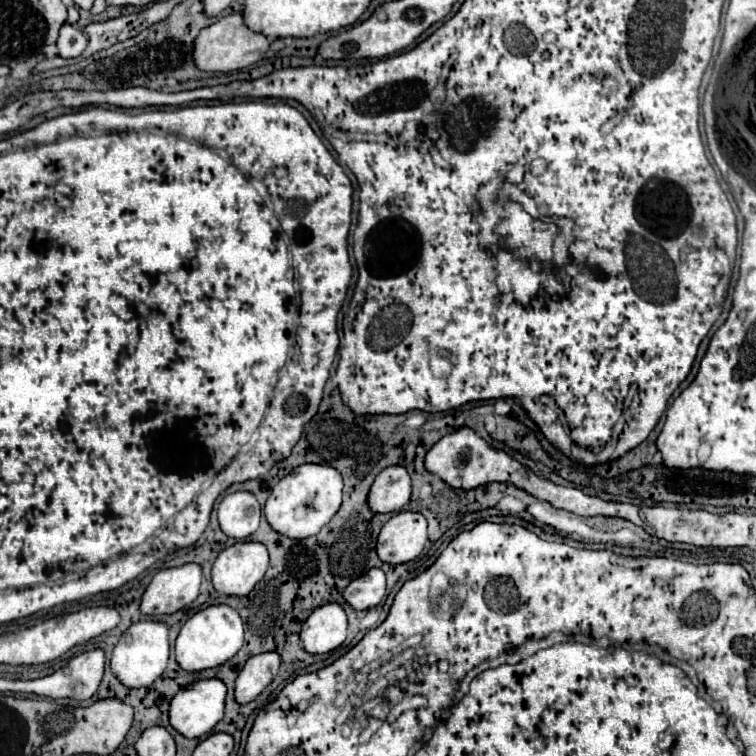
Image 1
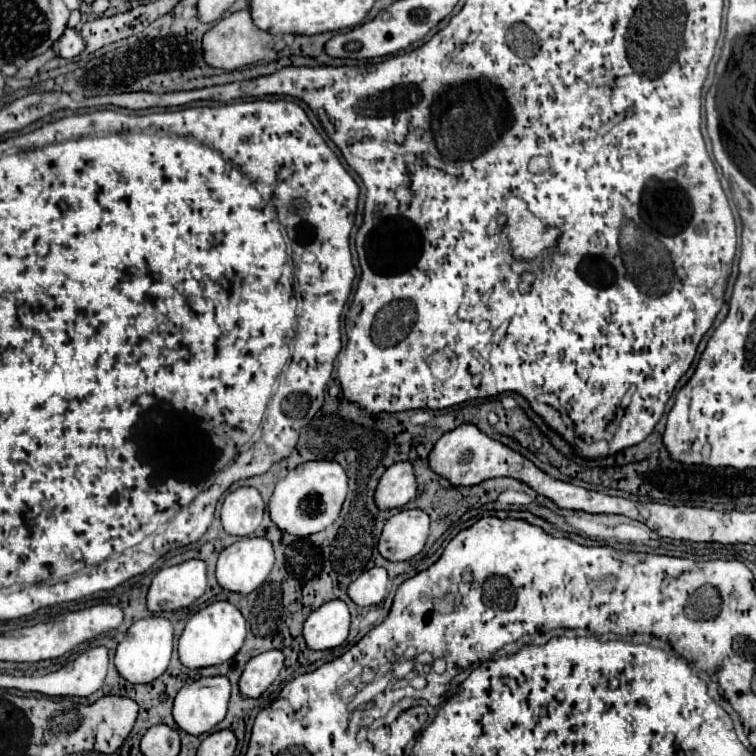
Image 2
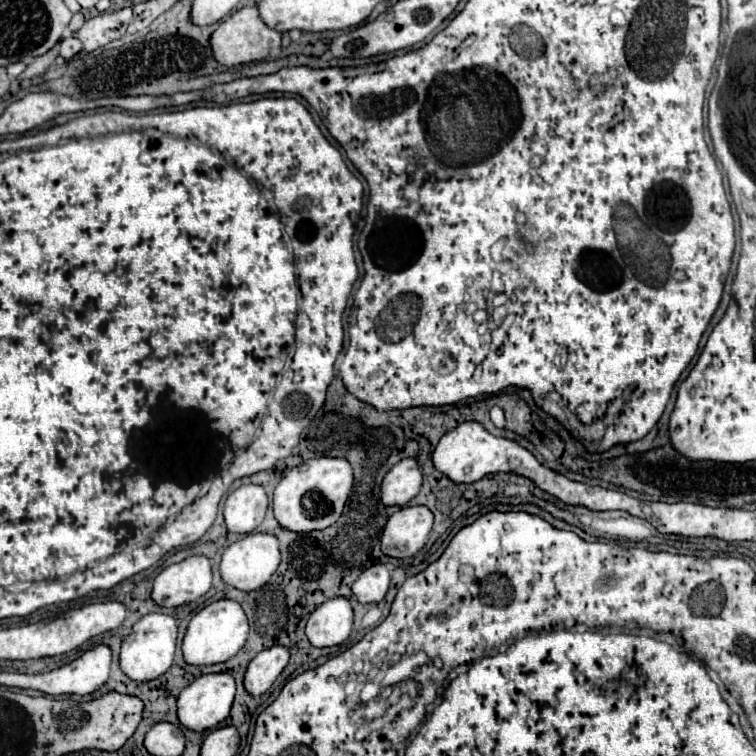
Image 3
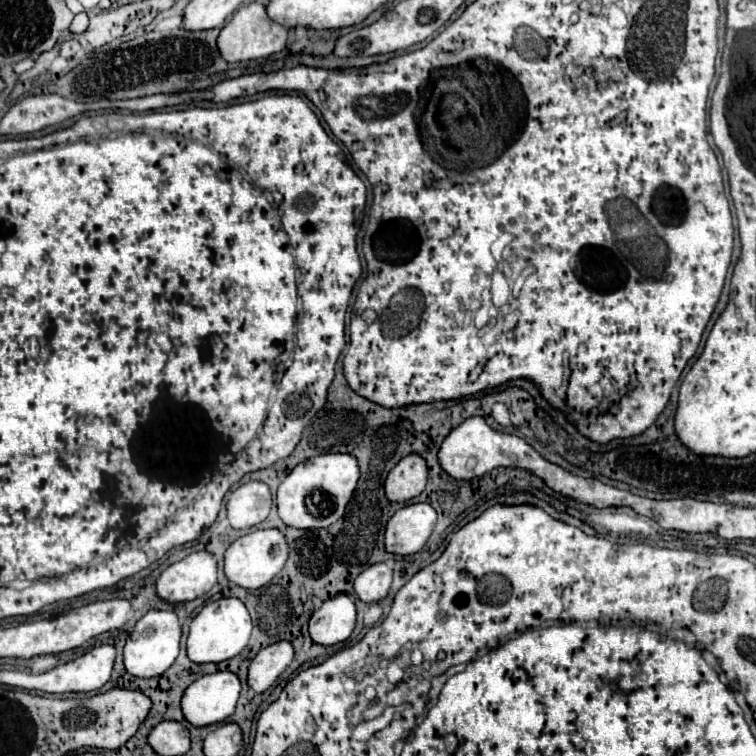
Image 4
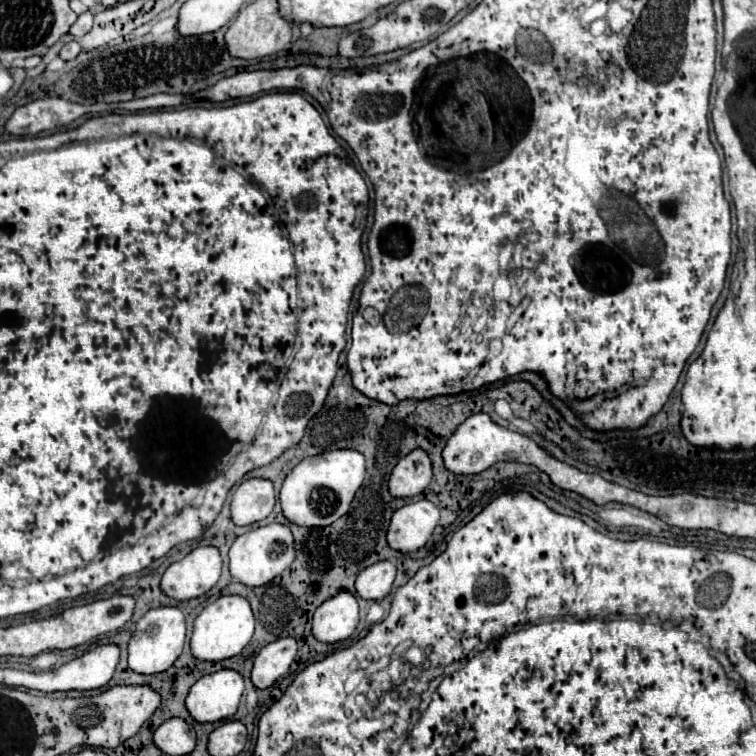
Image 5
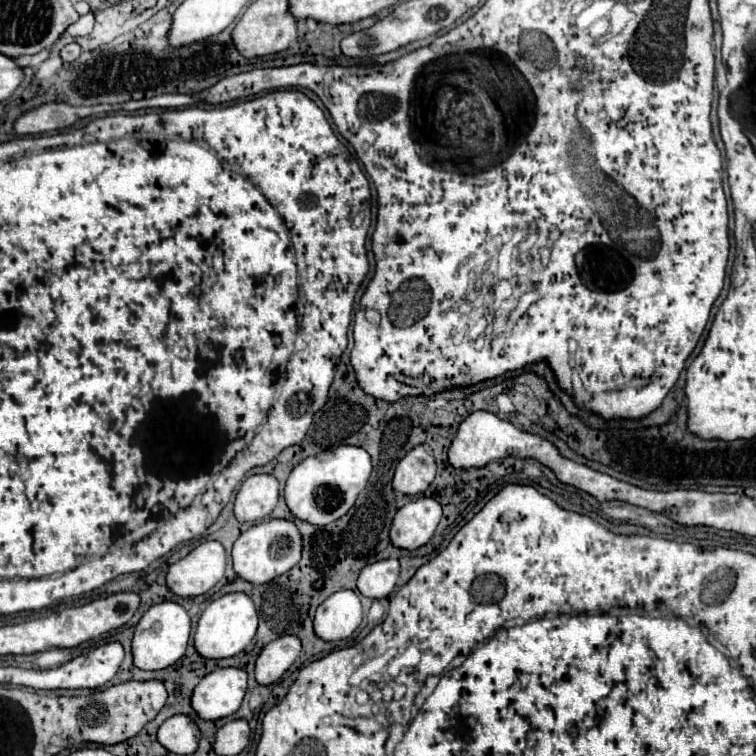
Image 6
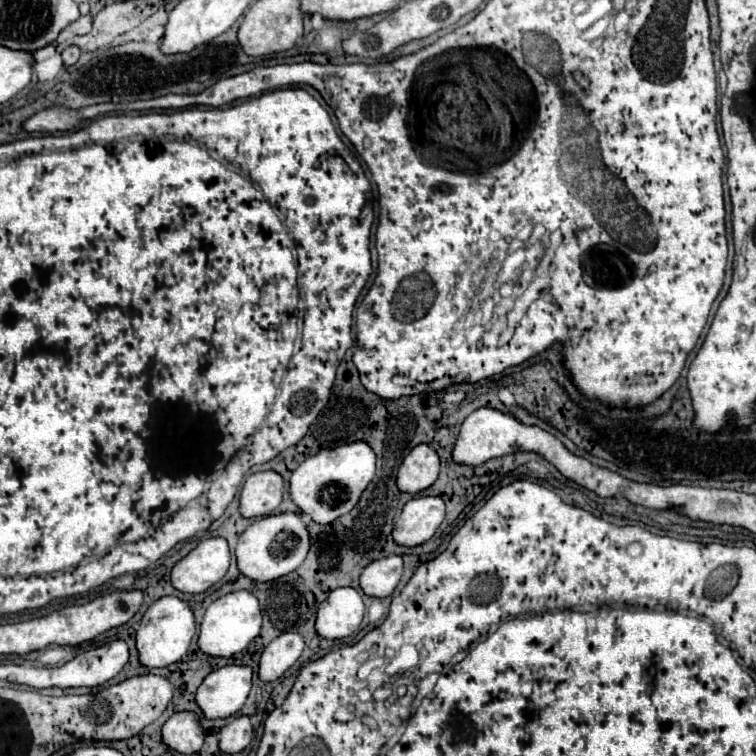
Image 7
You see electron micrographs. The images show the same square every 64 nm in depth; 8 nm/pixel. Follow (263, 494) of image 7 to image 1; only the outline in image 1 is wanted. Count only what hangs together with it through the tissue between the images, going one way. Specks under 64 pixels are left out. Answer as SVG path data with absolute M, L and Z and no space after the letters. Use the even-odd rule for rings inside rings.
M234 492L224 496L218 506L218 522L226 536L244 540L260 524L260 504L252 492Z

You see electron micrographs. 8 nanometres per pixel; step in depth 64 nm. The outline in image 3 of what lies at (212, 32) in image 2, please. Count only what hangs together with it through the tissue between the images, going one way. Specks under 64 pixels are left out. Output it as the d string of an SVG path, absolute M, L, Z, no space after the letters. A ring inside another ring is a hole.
M244 6L240 10L236 10L212 34L214 58L220 64L224 64L224 66L238 66L238 64L248 64L248 62L264 60L270 54L270 50L280 48L280 44L282 44L282 34L278 30L274 30L274 28L268 28L264 24L264 20L260 20L258 6Z

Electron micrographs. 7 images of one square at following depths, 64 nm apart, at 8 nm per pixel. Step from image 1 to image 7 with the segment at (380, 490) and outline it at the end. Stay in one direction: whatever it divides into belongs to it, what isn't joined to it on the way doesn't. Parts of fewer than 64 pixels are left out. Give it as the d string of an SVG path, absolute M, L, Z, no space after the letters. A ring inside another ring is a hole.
M418 444L410 450L398 470L398 488L402 492L418 494L432 486L440 472L440 458L428 444Z

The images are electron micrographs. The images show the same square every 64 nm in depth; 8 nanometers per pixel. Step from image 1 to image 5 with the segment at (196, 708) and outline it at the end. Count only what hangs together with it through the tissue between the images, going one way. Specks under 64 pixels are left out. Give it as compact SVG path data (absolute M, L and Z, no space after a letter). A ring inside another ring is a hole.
M218 670L202 676L186 698L186 706L196 722L216 722L234 716L240 696L244 692L244 678L236 670Z

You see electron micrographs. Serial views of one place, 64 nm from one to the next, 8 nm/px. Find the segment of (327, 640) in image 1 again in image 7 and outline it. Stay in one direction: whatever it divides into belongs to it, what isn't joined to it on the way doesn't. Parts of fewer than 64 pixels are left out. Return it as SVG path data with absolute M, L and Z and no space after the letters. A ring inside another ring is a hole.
M336 588L318 606L316 630L322 638L336 640L350 636L364 618L364 602L354 588Z

